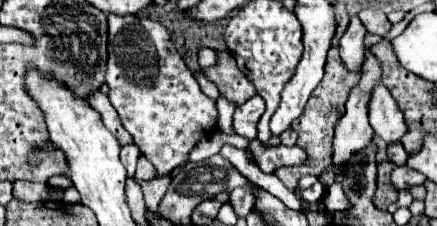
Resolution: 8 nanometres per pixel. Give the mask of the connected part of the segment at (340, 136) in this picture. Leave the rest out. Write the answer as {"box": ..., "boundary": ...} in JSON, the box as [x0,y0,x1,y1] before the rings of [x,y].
{"box":[333,47,381,167],"boundary":[[[365,47],[365,61],[363,61],[363,67],[361,67],[361,79],[351,89],[351,95],[349,95],[349,101],[347,101],[347,111],[339,119],[337,129],[335,129],[335,139],[333,139],[333,167],[337,167],[337,165],[343,167],[357,149],[363,149],[365,145],[369,145],[369,141],[373,137],[373,129],[371,129],[369,119],[367,119],[367,115],[369,115],[367,113],[367,103],[369,103],[369,93],[373,93],[373,85],[377,85],[379,79],[381,79],[381,65],[379,65],[377,57],[373,57],[373,51],[369,47]]]}

